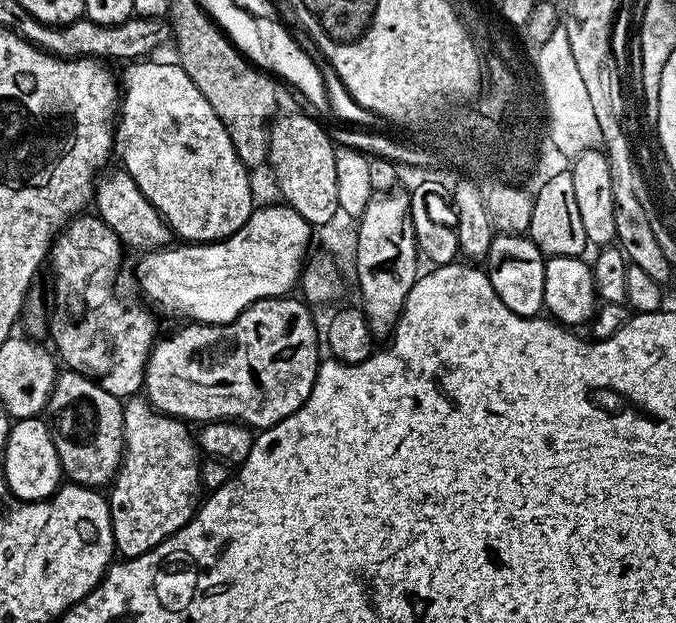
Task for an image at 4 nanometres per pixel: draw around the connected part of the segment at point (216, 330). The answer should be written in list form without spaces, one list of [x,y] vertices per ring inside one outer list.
[[[291,295],[272,296],[268,300],[259,300],[254,302],[234,322],[229,324],[198,324],[195,322],[185,323],[185,328],[180,328],[177,332],[172,332],[168,337],[157,339],[152,346],[152,353],[148,355],[148,361],[144,366],[144,382],[142,385],[143,395],[149,404],[158,412],[163,412],[165,416],[175,416],[177,420],[193,422],[231,420],[247,425],[252,430],[263,430],[272,427],[280,420],[285,420],[290,414],[294,414],[310,398],[310,390],[316,381],[316,369],[318,359],[316,360],[316,340],[318,344],[318,324],[312,321],[313,309],[309,307],[303,299],[295,298]]]

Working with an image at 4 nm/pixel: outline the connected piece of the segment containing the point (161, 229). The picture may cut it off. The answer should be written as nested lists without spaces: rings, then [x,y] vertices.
[[[123,170],[107,172],[105,171],[94,184],[95,215],[104,220],[106,226],[110,226],[110,230],[114,230],[114,234],[125,249],[137,248],[137,253],[143,254],[158,248],[169,247],[174,240],[171,226],[164,223],[158,210],[144,197],[142,190],[138,190],[134,178],[130,178],[130,174]]]

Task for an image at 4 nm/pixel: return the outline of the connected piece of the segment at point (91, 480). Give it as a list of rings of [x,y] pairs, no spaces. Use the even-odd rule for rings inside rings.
[[[61,371],[48,398],[46,423],[54,450],[58,450],[61,473],[71,483],[99,489],[111,481],[124,456],[124,405],[121,397],[102,390],[102,386],[82,374]]]

